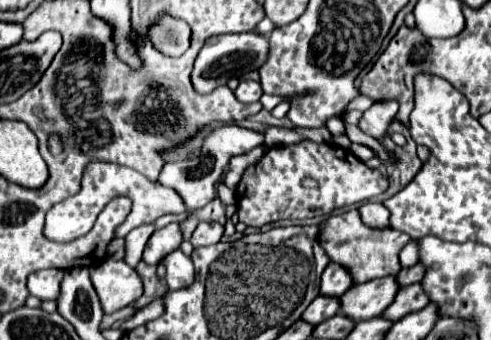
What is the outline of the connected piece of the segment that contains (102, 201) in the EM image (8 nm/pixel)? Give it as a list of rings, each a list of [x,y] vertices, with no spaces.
[[[93,161],[89,163],[89,167],[85,169],[83,175],[83,187],[77,195],[73,195],[71,199],[65,199],[61,203],[57,203],[45,219],[45,229],[43,235],[49,241],[55,243],[69,243],[75,241],[83,235],[87,235],[97,219],[97,215],[101,213],[101,209],[117,195],[127,195],[133,201],[133,213],[129,213],[129,219],[124,221],[115,230],[115,237],[125,238],[127,233],[139,225],[145,223],[155,223],[155,219],[159,219],[161,215],[167,213],[183,213],[187,207],[183,203],[183,199],[179,197],[179,193],[171,187],[161,185],[159,181],[149,181],[147,177],[143,177],[141,173],[129,169],[129,167],[121,167],[121,165],[105,165],[103,161]]]

